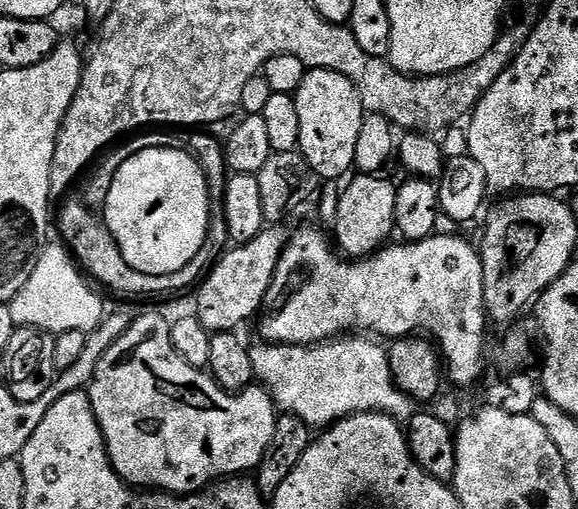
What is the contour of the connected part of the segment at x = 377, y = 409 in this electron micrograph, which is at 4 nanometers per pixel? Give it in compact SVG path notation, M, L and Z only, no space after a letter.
M347 335L342 339L321 341L312 346L263 343L260 344L260 349L250 350L251 371L258 380L260 377L264 381L260 382L275 405L284 414L299 417L304 426L327 427L352 413L383 413L386 417L394 417L396 421L405 423L417 412L416 402L396 388L384 346L374 345L366 339L371 340L363 335Z

